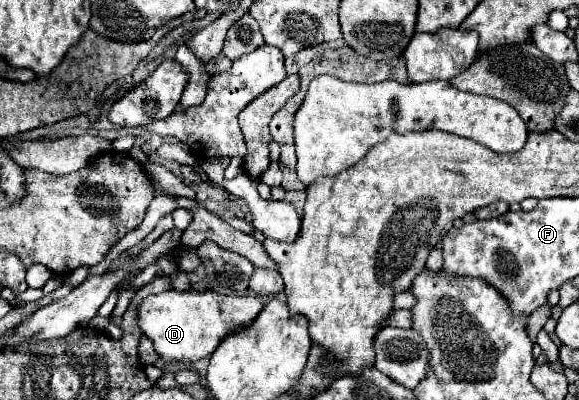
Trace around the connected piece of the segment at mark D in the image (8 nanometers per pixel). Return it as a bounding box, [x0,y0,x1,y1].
[136,289,262,363]

